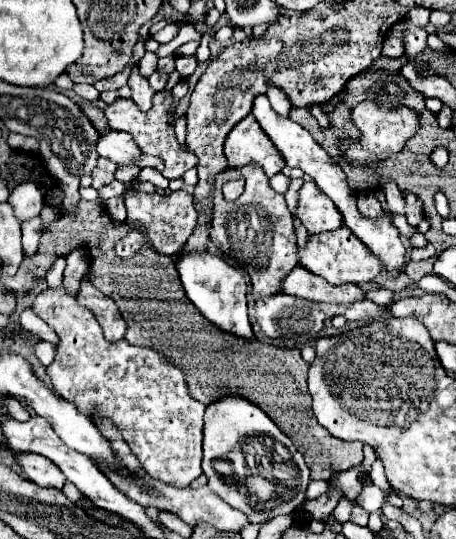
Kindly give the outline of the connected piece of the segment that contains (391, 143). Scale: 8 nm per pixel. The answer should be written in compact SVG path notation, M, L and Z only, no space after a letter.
M392 82L388 84L388 94L384 94L384 100L380 100L380 104L382 106L378 106L376 102L360 102L358 106L352 108L352 120L360 128L360 134L362 134L362 142L358 142L354 146L346 146L346 152L354 160L354 164L386 160L386 158L394 156L396 152L402 150L406 140L410 136L414 136L418 130L418 116L414 110L410 110L402 104L402 94L396 84L392 84Z

